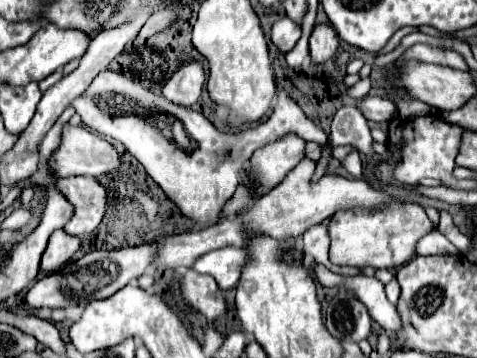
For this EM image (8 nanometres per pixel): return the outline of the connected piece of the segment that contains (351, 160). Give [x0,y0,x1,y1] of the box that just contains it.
[341,151,362,178]

